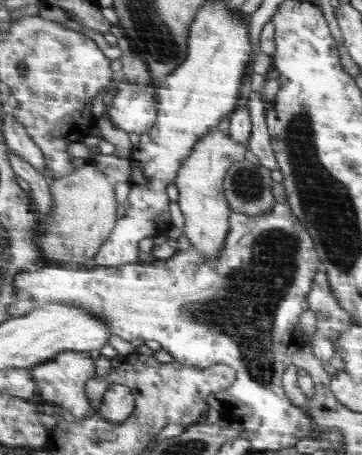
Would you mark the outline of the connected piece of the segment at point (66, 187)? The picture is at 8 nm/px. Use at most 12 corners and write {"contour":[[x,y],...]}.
{"contour":[[87,162],[52,185],[42,255],[92,265],[119,223],[111,178]]}

